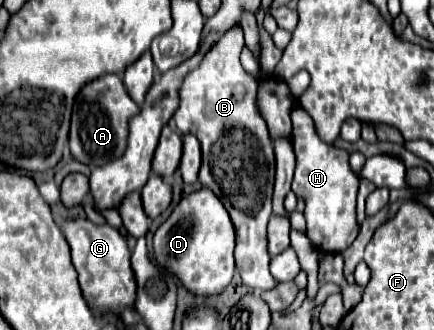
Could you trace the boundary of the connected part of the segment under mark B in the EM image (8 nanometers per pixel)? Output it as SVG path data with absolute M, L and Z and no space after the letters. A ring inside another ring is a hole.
M231 29L221 37L221 43L217 43L217 47L205 55L201 65L185 77L179 89L181 105L173 115L173 121L181 133L191 133L201 143L203 161L199 181L221 199L227 213L231 215L237 233L235 263L243 283L247 287L267 291L277 285L269 273L265 235L267 221L271 217L275 157L265 121L261 115L257 115L255 107L257 81L255 77L247 75L239 63L241 47L241 29ZM239 147L249 147L249 165L243 163Z

